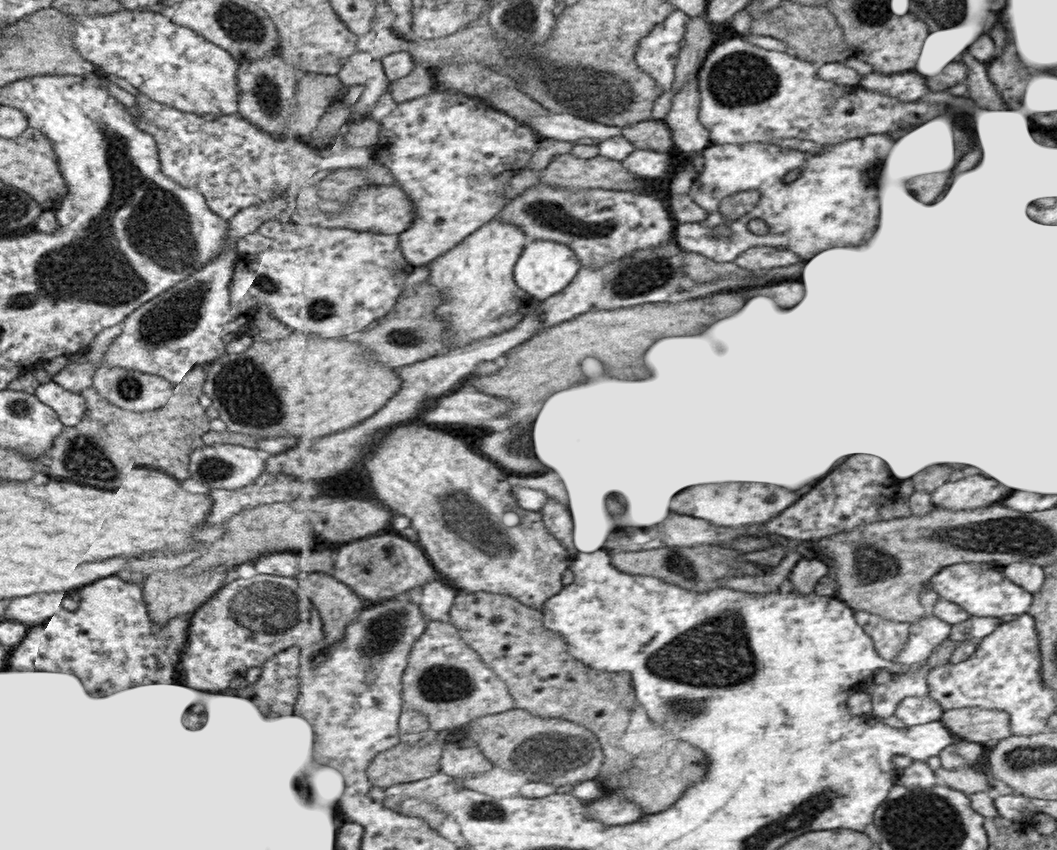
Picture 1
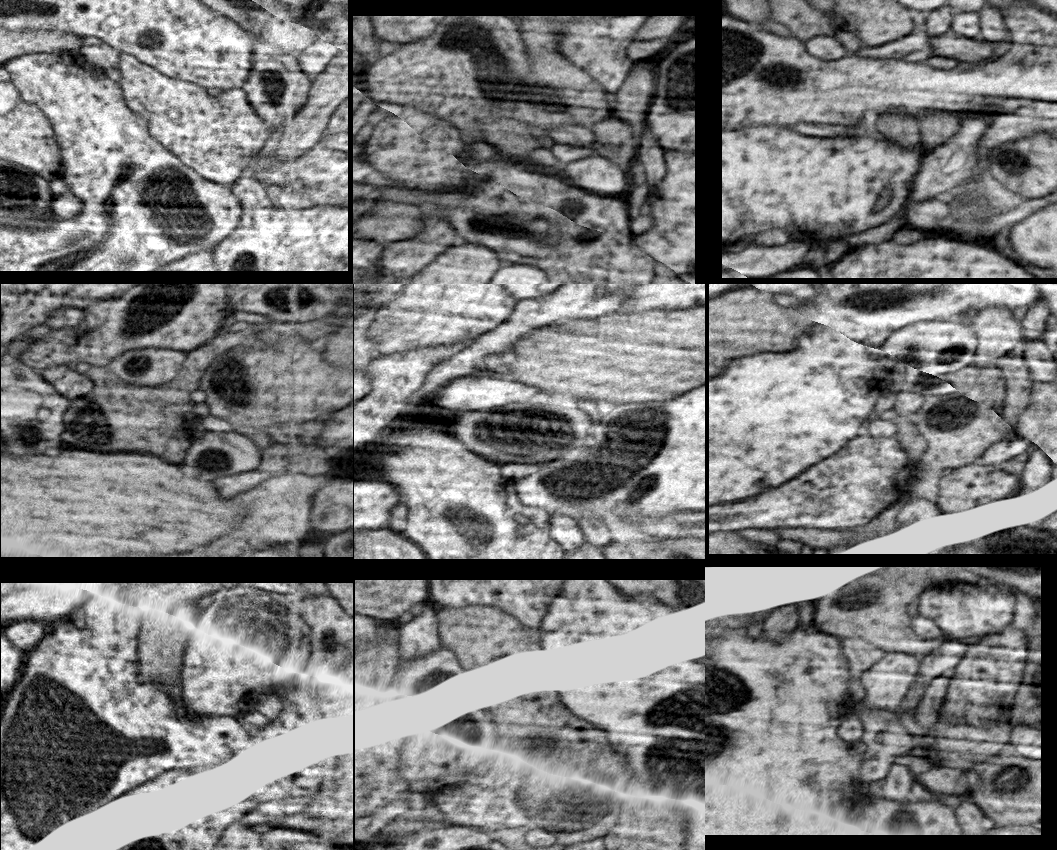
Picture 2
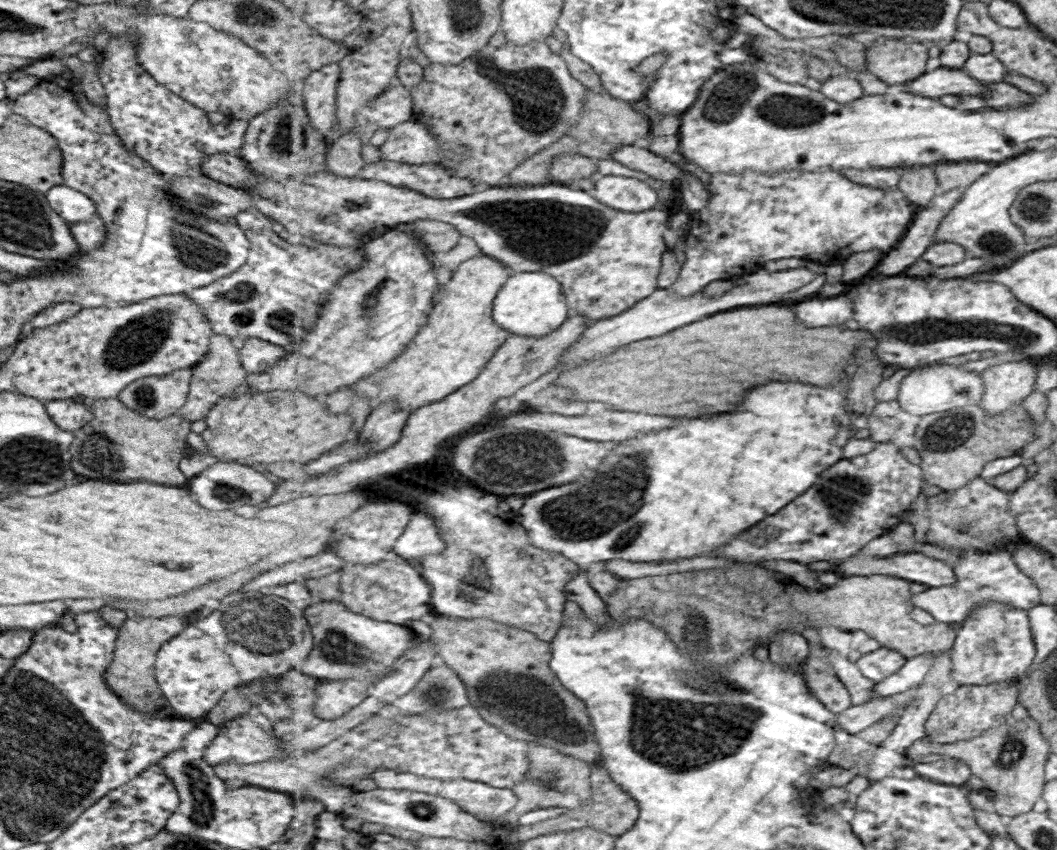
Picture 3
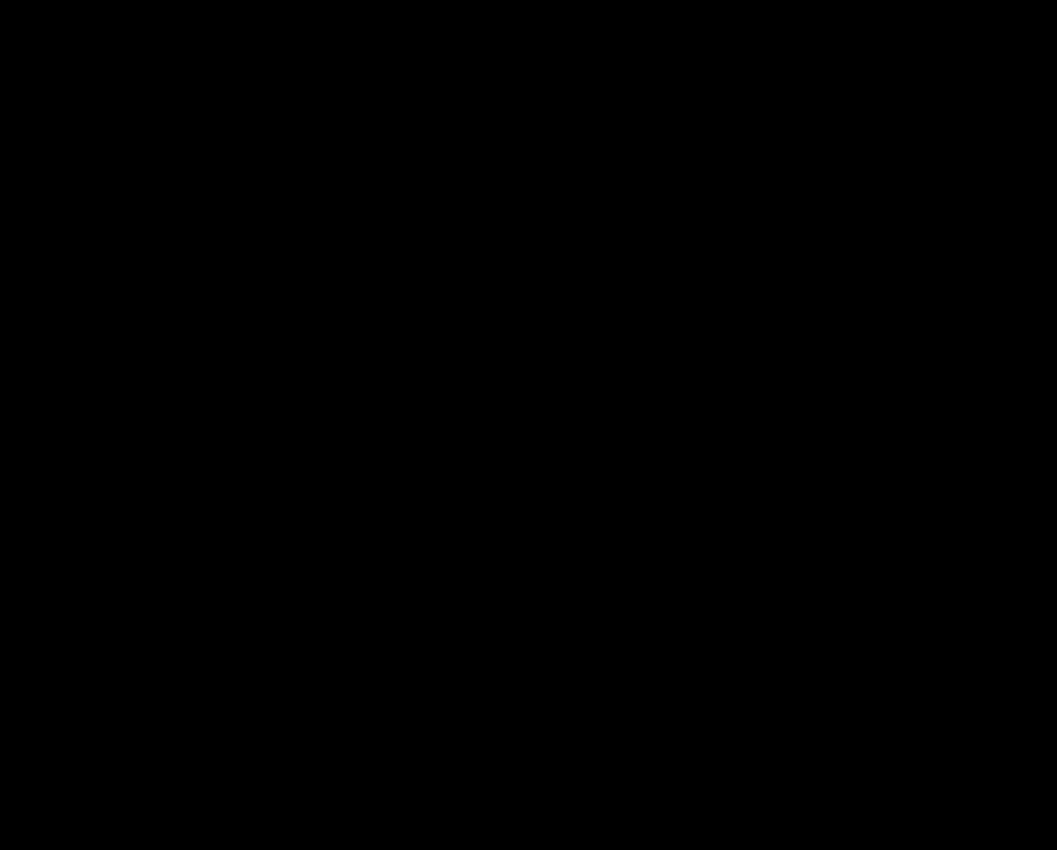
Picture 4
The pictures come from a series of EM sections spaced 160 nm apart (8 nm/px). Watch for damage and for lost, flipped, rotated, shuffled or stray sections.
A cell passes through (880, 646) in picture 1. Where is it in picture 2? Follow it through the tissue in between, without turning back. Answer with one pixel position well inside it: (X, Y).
(864, 655)

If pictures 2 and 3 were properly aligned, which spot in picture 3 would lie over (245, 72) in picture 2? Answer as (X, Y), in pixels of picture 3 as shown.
(250, 93)

